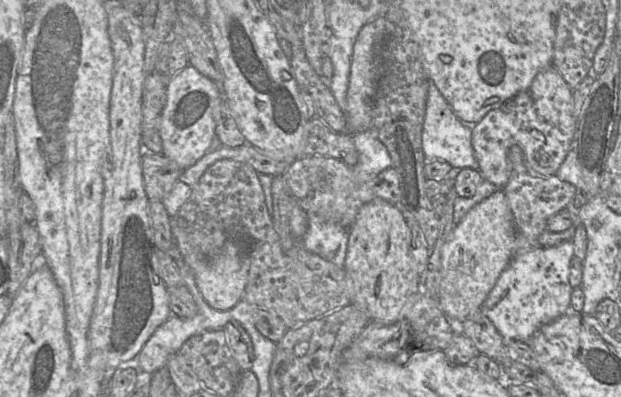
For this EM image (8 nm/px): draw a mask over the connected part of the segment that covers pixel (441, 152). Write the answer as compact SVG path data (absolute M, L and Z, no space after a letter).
M430 81L423 124L422 148L425 163L446 161L455 170L472 168L478 170L478 162L472 147L472 129L457 118L453 109L439 89Z

